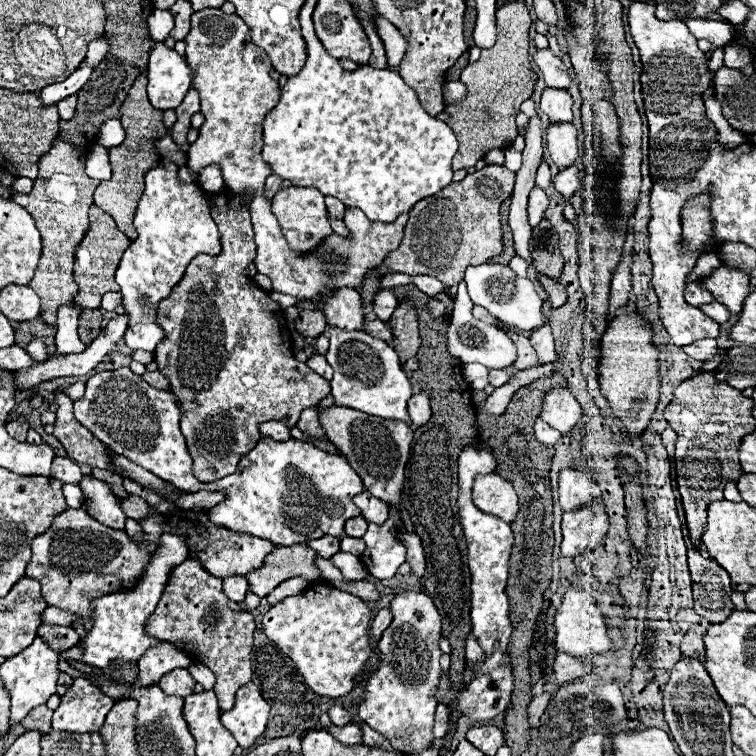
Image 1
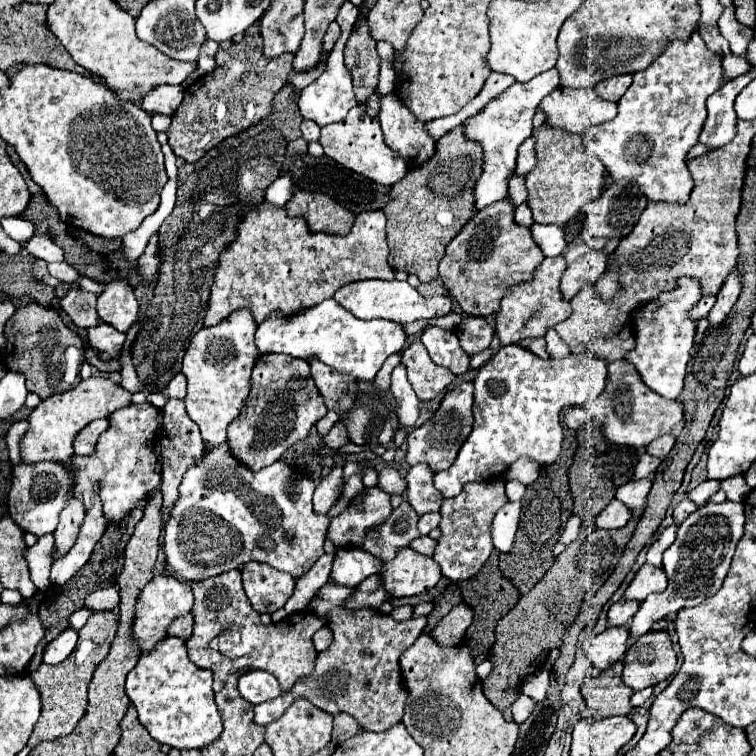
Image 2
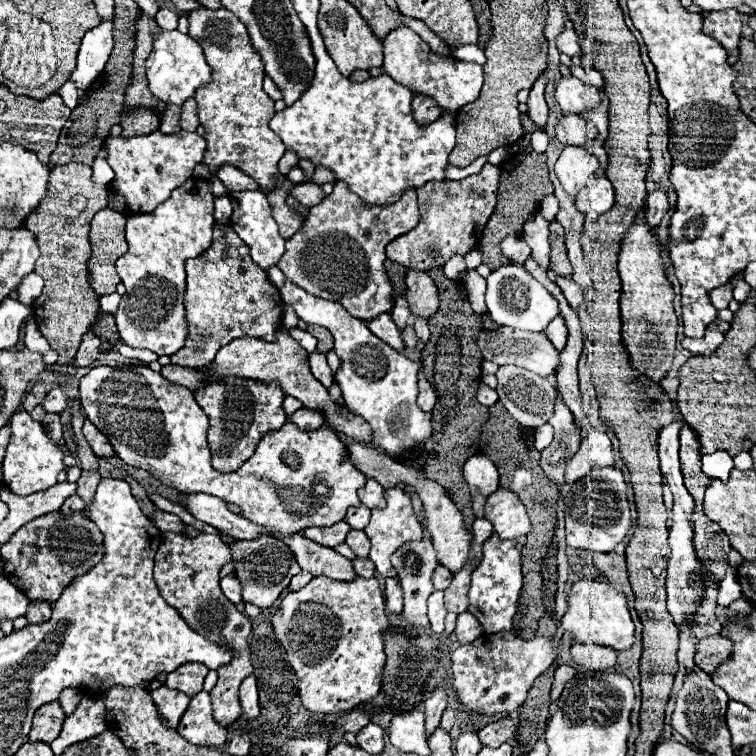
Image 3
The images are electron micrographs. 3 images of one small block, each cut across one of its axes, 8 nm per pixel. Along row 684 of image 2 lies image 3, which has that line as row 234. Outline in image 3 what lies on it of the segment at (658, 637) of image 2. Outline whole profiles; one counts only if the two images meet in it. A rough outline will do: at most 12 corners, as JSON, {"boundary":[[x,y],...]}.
{"boundary":[[644,222],[620,256],[622,342],[660,382],[674,344],[664,246]]}

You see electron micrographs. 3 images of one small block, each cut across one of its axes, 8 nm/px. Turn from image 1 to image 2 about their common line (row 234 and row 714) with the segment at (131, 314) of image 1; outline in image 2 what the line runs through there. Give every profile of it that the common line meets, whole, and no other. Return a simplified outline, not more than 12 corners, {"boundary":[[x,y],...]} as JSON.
{"boundary":[[168,636],[126,678],[160,744],[204,748],[222,734],[212,672]]}

